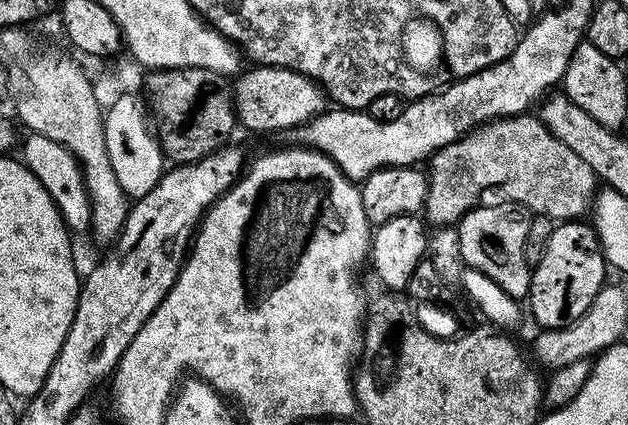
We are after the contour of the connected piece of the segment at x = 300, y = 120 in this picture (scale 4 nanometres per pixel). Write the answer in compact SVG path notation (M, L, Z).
M256 65L252 70L241 72L233 82L232 92L235 108L237 109L237 118L252 131L282 131L284 129L296 129L327 110L328 97L325 90L319 83L300 72L294 72L288 68L269 67Z

